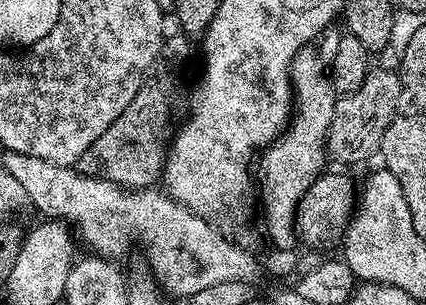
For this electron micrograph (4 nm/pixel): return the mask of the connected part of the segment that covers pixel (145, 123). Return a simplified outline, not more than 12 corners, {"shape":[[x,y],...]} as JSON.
{"shape":[[165,37],[134,100],[77,160],[133,191],[161,181],[175,70],[193,39]]}

